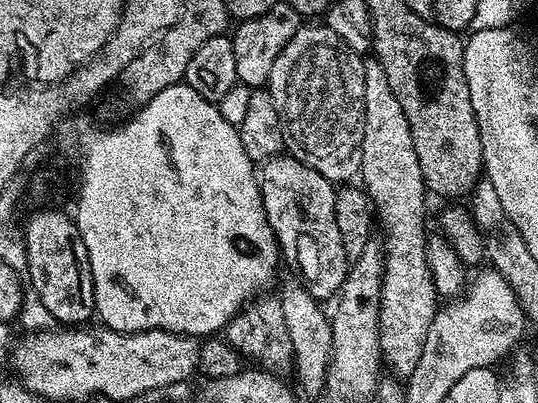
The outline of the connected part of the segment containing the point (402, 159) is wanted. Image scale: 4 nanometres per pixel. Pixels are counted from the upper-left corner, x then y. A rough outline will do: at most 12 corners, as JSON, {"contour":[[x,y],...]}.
{"contour":[[365,60],[359,180],[385,254],[381,355],[415,374],[439,307],[407,114]]}

